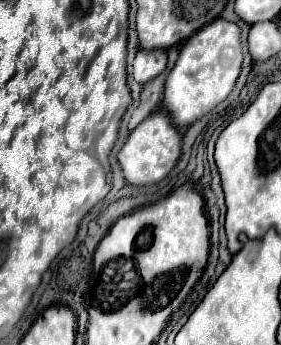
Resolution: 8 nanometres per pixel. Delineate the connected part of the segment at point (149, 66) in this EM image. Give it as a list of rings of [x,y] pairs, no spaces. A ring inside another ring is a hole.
[[[139,50],[133,62],[133,78],[139,84],[149,82],[151,78],[159,76],[167,66],[167,52],[165,50]]]

